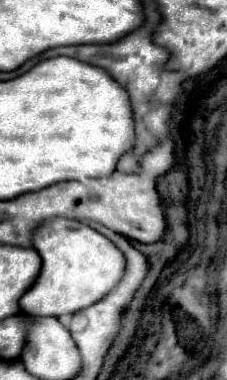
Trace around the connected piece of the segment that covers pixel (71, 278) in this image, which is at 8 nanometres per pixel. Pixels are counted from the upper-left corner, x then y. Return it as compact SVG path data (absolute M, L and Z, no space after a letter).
M47 218L33 230L33 248L41 256L41 272L19 298L19 308L29 316L73 314L103 298L125 272L125 258L103 234L69 218Z

